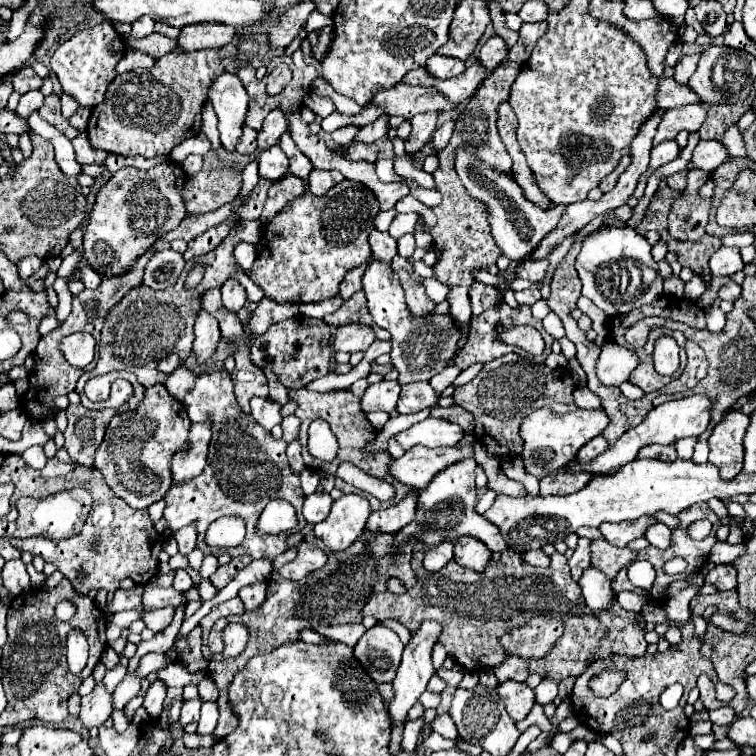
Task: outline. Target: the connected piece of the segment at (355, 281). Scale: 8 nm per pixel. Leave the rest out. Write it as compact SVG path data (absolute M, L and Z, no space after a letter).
M367 264L351 270L351 272L345 276L345 280L341 282L341 286L339 286L339 296L341 296L343 300L349 300L357 290L361 290L361 278L363 278L365 266L367 266Z

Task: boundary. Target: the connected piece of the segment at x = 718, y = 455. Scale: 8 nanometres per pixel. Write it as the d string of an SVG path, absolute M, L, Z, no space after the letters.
M731 412L715 426L709 438L709 462L721 472L721 478L731 480L743 468L743 434L749 426L749 416L743 412Z

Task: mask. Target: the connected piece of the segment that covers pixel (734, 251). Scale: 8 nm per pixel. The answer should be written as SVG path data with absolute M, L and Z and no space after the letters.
M731 246L719 248L709 260L709 268L715 276L735 274L735 272L743 270L743 260L741 260L739 248L731 248Z

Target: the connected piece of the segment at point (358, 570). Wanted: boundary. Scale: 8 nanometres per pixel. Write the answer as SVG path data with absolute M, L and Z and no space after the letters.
M369 530L363 532L361 538L357 538L347 550L343 552L331 552L325 550L329 560L321 570L315 570L313 574L305 576L299 582L291 582L281 578L279 574L279 566L281 566L281 556L275 558L273 562L273 572L271 578L267 582L267 600L263 602L263 606L255 612L245 612L243 616L237 616L237 622L245 624L251 630L247 648L237 656L237 658L229 658L229 660L211 660L209 662L209 678L217 684L219 688L219 724L215 728L215 736L217 738L225 738L231 730L237 728L237 712L233 710L233 706L229 706L229 682L233 680L233 674L241 672L249 658L257 656L257 654L267 654L273 648L279 648L285 642L297 642L299 640L299 632L305 628L321 628L321 626L337 626L337 624L351 624L351 622L361 622L361 610L365 606L365 602L377 594L377 592L385 592L387 586L387 578L389 576L397 576L405 582L407 588L411 588L415 584L415 574L411 570L410 560L413 550L417 544L414 536L410 536L408 543L401 547L399 553L391 560L391 548L393 546L396 533L384 534L369 533Z

